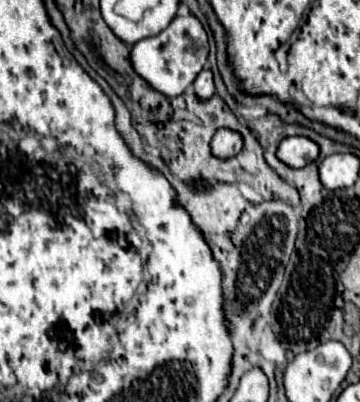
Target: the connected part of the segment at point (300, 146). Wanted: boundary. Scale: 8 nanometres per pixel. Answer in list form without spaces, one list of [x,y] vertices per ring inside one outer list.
[[[291,136],[285,138],[277,148],[279,160],[291,168],[303,168],[317,160],[319,146],[305,136]]]

